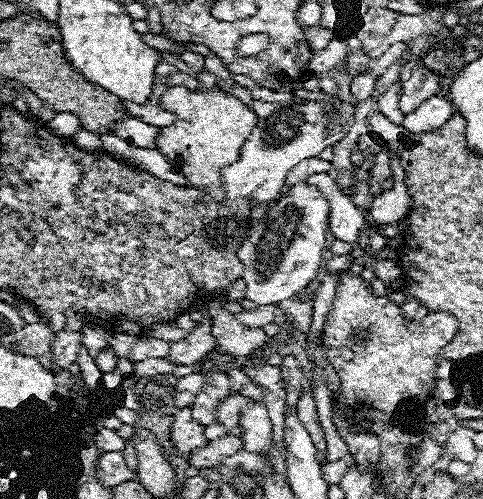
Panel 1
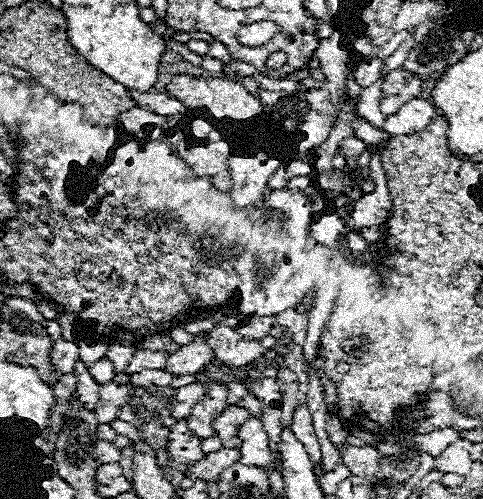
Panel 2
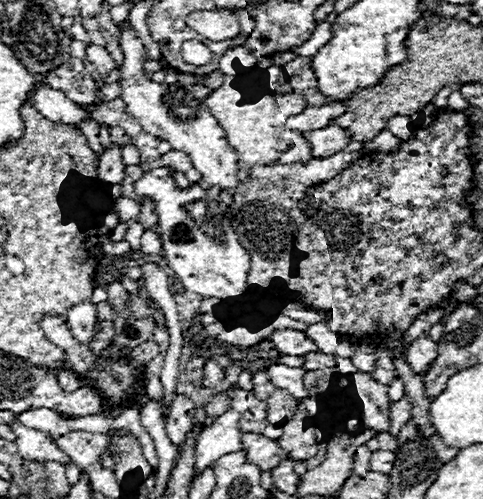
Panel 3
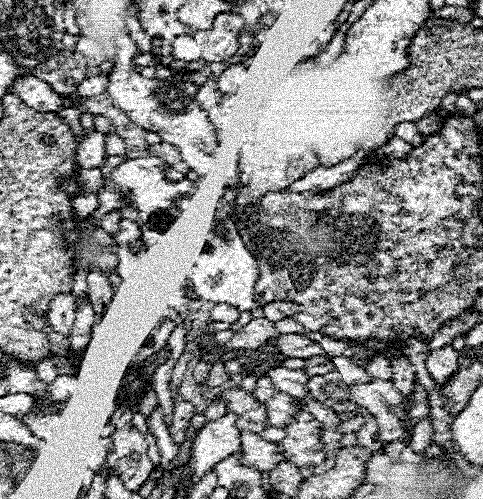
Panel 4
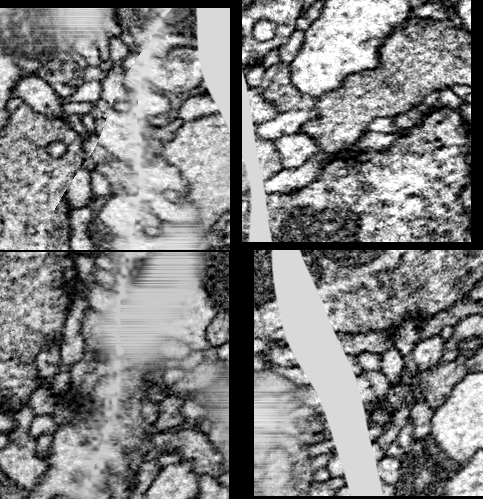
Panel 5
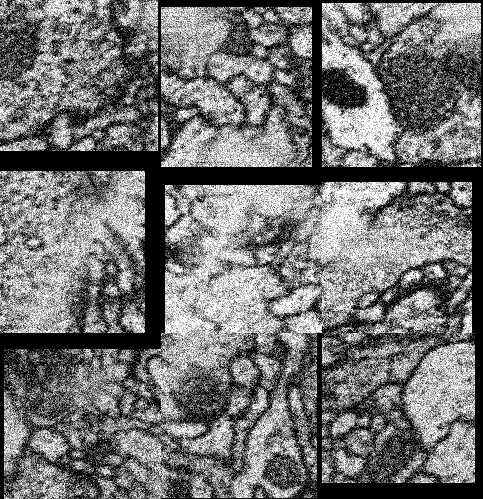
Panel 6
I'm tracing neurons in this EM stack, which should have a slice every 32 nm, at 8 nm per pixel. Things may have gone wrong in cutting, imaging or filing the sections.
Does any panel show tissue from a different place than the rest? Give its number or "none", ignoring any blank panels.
none

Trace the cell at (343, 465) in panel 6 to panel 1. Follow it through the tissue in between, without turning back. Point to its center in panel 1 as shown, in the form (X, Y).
(112, 471)

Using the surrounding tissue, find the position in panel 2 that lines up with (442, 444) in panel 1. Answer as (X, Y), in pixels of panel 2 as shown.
(437, 456)

